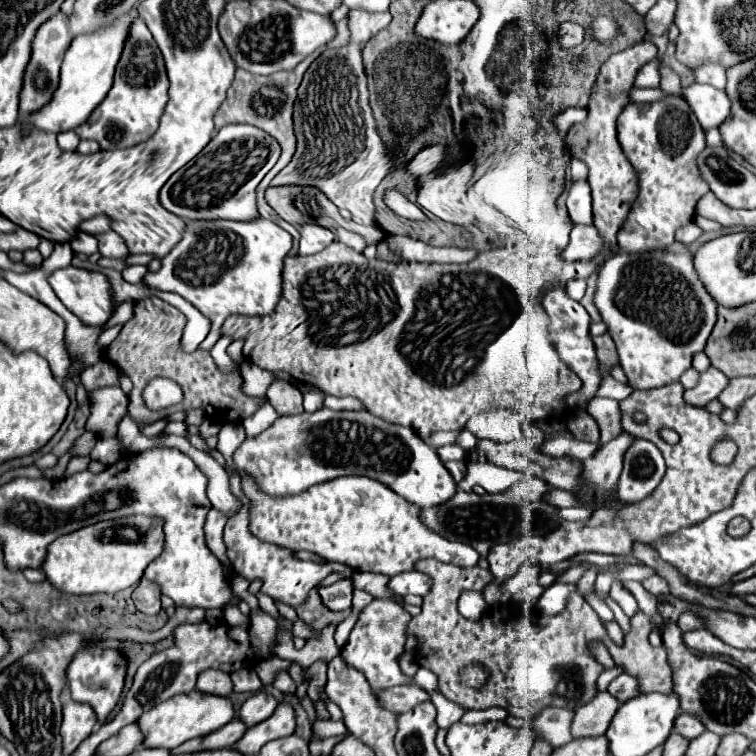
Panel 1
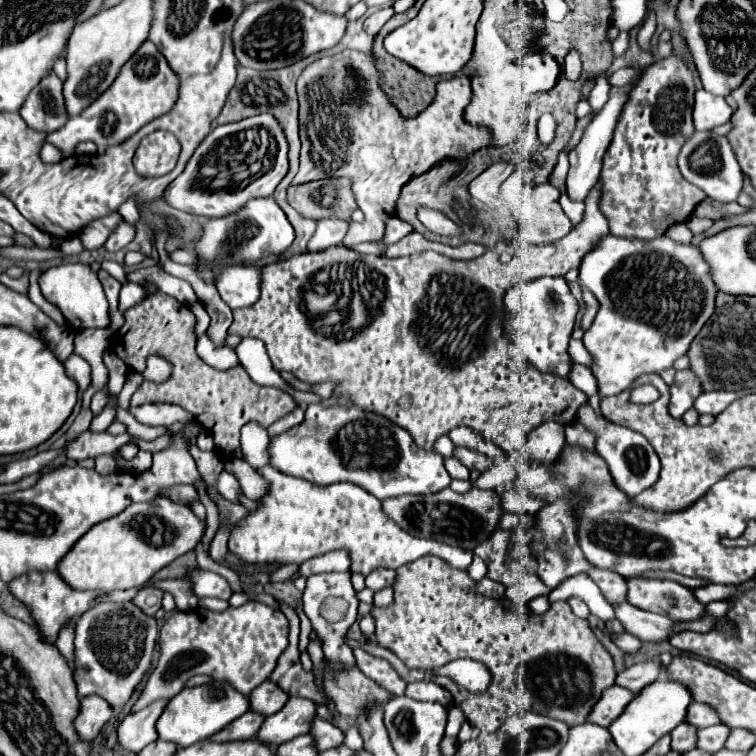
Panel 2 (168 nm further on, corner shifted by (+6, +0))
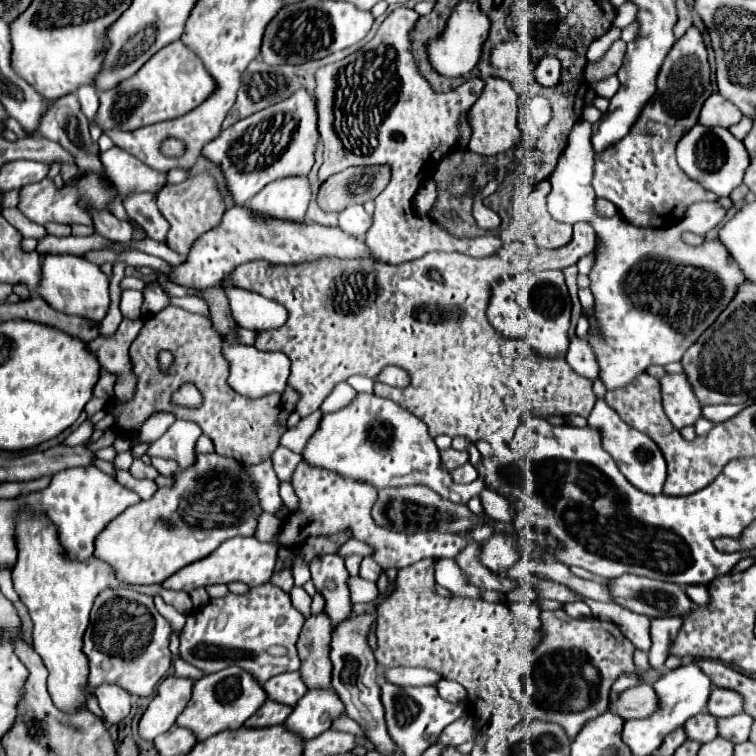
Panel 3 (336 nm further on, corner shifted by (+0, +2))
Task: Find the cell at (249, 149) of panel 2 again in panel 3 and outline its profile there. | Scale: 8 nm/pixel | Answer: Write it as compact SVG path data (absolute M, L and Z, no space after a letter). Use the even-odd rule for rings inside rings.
M300 88L290 98L272 104L222 130L218 138L204 146L202 154L214 164L222 166L228 190L234 196L236 204L246 204L266 184L278 180L280 176L298 176L310 172L320 138L316 122L318 112L314 94Z

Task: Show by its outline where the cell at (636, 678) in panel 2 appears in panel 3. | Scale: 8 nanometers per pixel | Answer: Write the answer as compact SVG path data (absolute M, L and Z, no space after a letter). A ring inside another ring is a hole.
M654 618L650 622L650 636L652 636L652 648L648 652L650 666L654 670L662 670L664 662L668 658L670 642L674 640L674 634L678 634L682 626L680 618Z

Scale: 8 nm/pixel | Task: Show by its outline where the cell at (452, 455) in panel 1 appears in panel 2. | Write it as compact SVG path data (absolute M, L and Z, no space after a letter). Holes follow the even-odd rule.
M454 456L444 458L444 464L446 464L446 470L448 470L448 474L450 474L452 478L464 478L464 480L466 480L468 474L470 474L470 470L464 468L464 464L458 462Z

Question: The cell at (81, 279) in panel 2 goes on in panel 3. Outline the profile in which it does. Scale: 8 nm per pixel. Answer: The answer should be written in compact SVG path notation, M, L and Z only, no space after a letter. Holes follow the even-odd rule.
M44 254L42 262L42 286L38 286L38 294L56 310L64 314L84 316L96 322L102 322L102 318L108 312L110 296L108 296L108 276L102 274L102 270L86 260L84 256L76 254Z

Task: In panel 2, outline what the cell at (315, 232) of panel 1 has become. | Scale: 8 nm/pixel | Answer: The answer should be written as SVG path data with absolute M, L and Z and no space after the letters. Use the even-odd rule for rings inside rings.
M324 218L318 220L316 224L316 232L312 234L312 238L308 240L308 252L320 252L328 246L336 246L342 242L344 234L346 234L348 222L344 220L336 220L336 218Z

